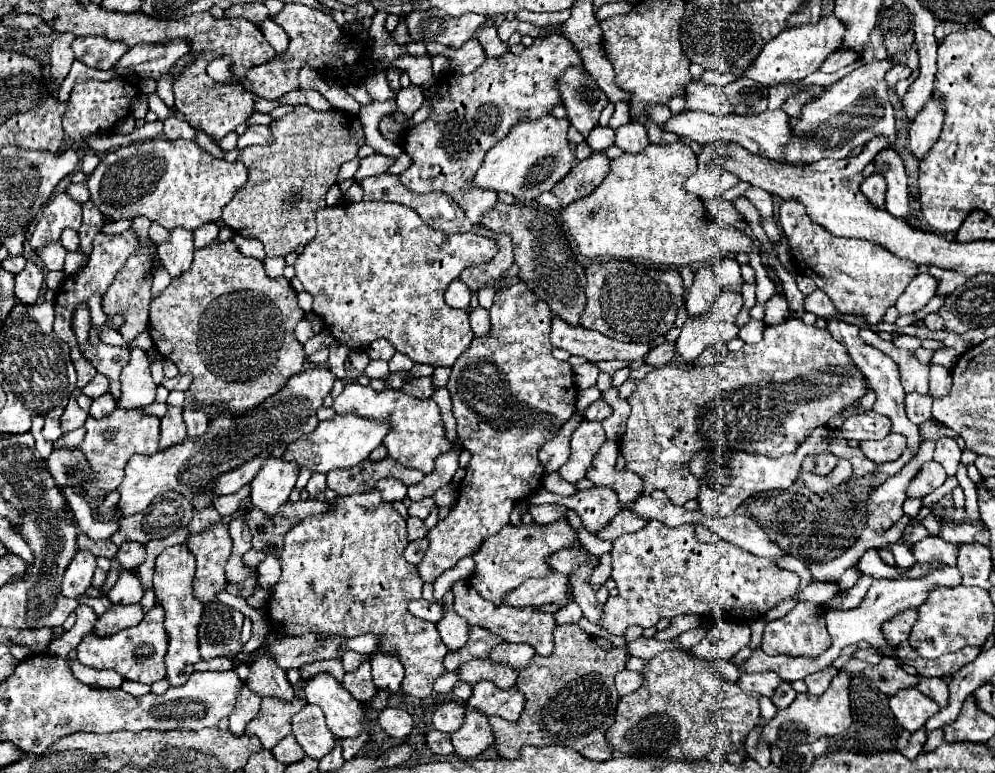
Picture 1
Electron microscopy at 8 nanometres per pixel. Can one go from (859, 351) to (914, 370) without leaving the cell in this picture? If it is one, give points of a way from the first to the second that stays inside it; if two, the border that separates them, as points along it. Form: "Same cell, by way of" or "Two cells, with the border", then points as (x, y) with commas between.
Two cells, with the border (859, 328), (860, 337), (867, 345), (876, 347), (894, 360), (899, 369), (902, 387), (907, 394)

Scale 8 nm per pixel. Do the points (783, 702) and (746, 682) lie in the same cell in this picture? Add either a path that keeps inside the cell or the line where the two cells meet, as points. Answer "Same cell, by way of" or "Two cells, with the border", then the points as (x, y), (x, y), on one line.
Two cells, with the border (771, 698), (775, 695), (775, 692), (777, 692), (778, 687), (783, 683), (783, 681)

